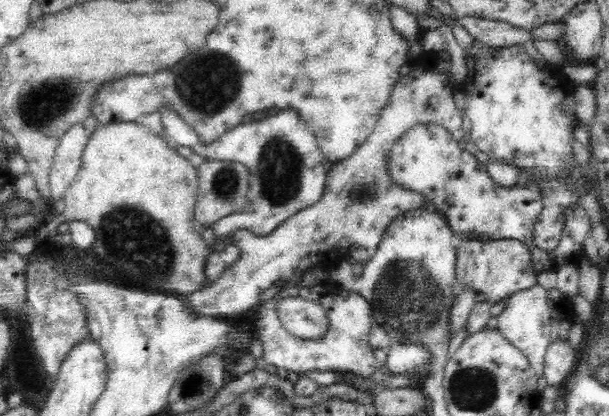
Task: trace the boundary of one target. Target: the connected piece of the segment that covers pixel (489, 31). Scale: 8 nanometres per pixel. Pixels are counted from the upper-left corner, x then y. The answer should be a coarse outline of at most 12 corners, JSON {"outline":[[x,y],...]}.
{"outline":[[458,17],[475,41],[490,47],[534,42],[530,31],[475,17]]}

